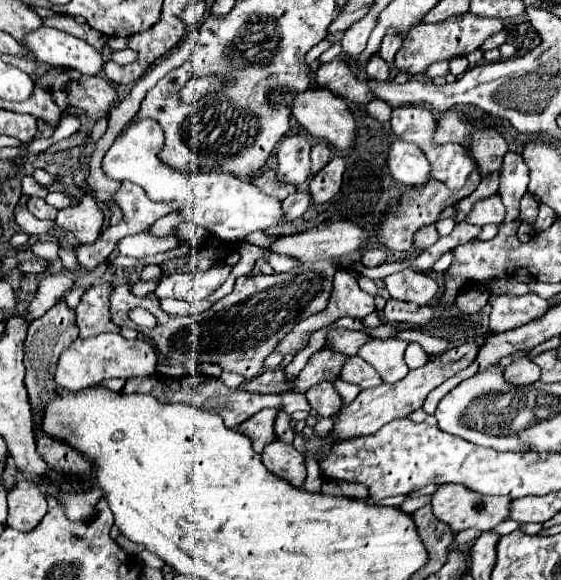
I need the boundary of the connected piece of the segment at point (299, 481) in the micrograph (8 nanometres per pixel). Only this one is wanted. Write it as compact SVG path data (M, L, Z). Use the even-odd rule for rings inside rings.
M274 441L262 453L262 463L274 475L286 479L294 487L302 487L306 481L306 467L304 455L296 451L290 443Z

